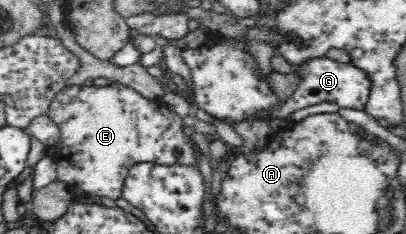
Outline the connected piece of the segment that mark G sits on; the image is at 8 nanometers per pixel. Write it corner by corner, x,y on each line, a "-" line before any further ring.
313,58
303,62
303,65
294,66
294,73
300,77
300,82
294,93
277,109
270,120
273,118
285,119
289,114
296,110
313,106
321,102
335,102
341,108
354,108
364,110
369,92
371,92
371,79
367,72
356,68
353,64
343,63
337,60
323,58

